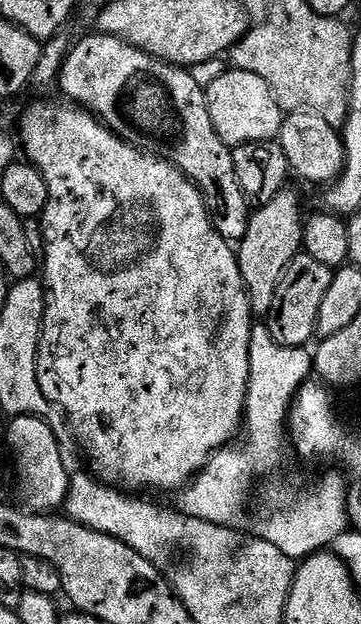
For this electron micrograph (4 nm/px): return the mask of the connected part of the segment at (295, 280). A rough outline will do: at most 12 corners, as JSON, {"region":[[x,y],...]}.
{"region":[[289,263],[266,327],[285,347],[312,344],[333,270]]}

